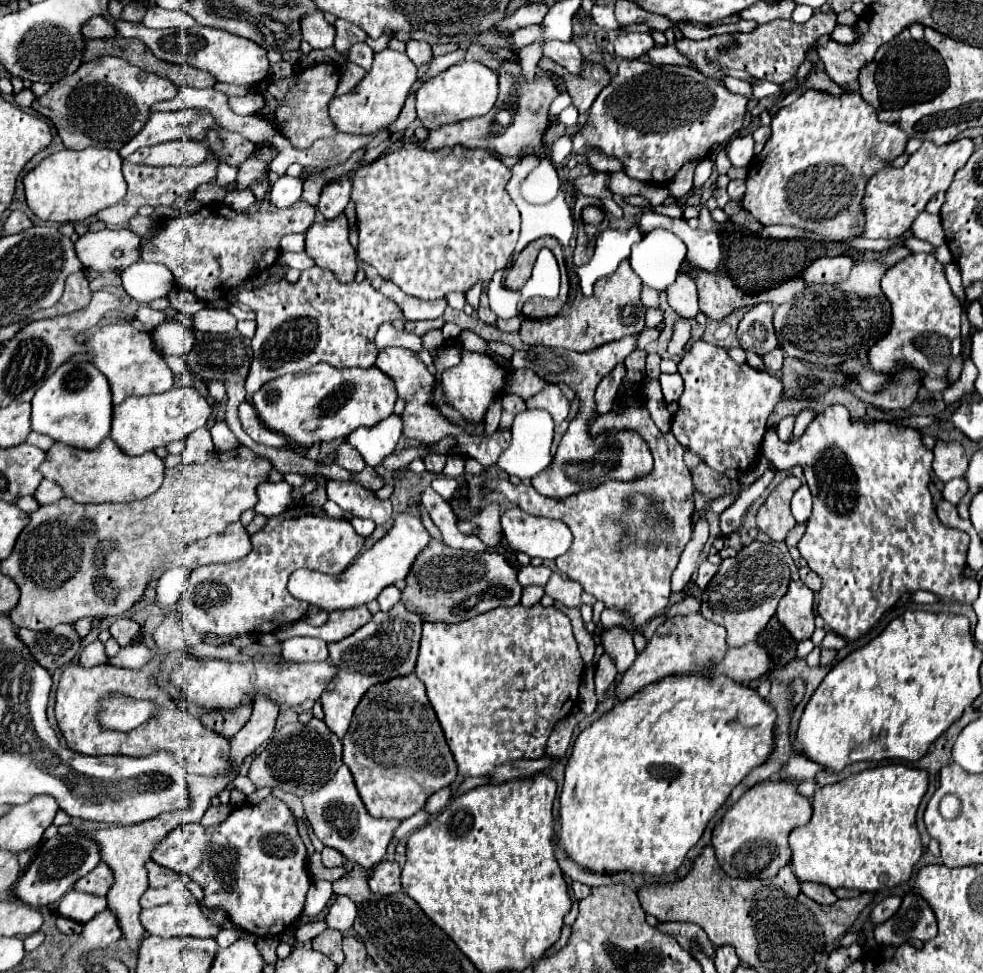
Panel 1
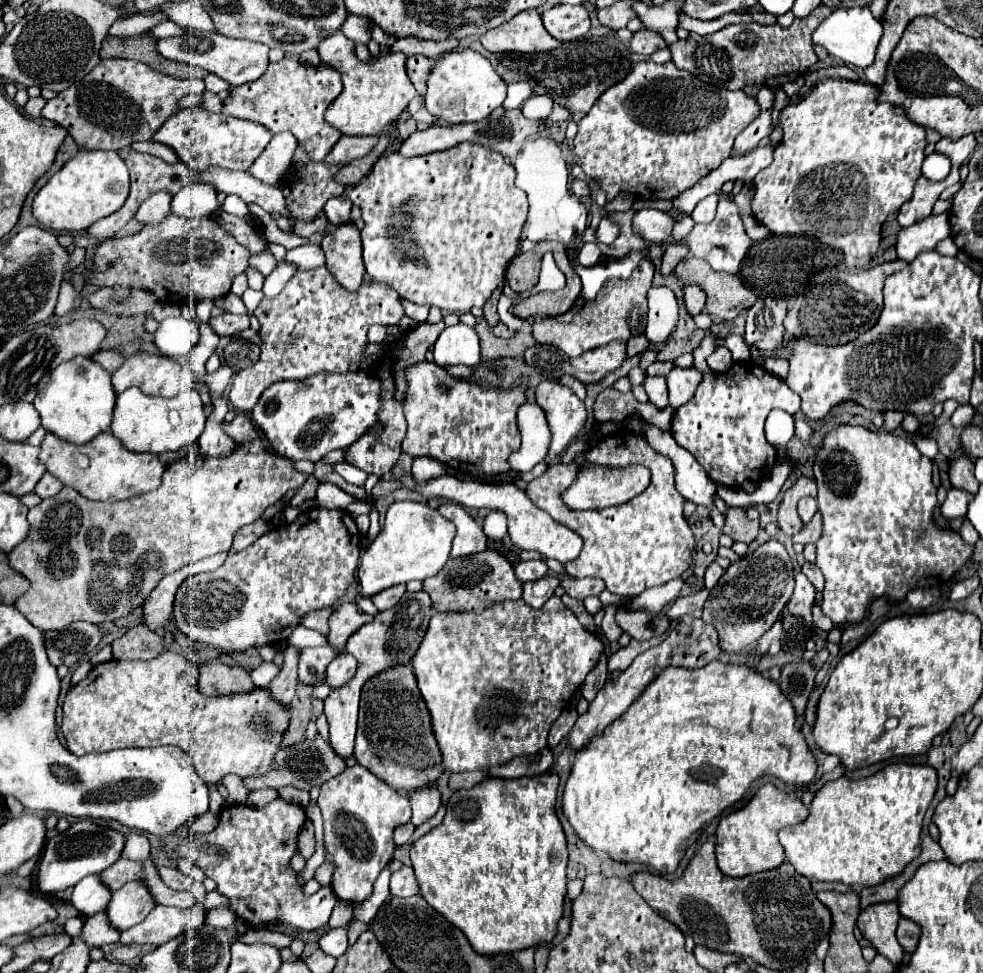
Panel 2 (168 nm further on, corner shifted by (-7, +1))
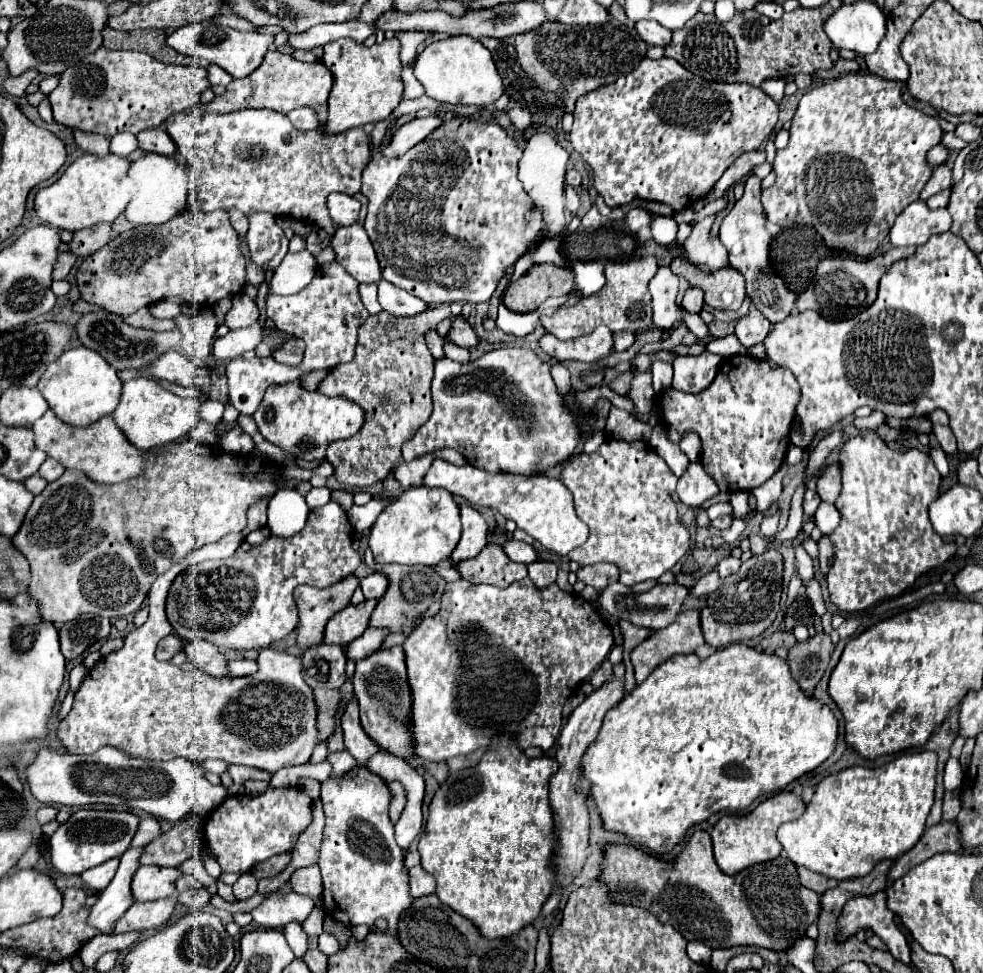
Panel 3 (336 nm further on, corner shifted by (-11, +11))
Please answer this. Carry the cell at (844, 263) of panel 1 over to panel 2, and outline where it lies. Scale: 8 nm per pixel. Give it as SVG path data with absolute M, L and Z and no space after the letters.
M823 80L819 82L813 92L799 104L791 104L785 110L781 110L779 122L783 126L783 140L781 144L775 148L775 160L771 166L767 166L765 170L761 170L755 180L755 198L753 198L753 214L755 218L769 228L771 234L809 234L815 236L821 244L827 244L835 250L841 250L847 264L851 268L863 268L877 252L879 242L881 242L881 226L887 220L889 214L897 212L905 202L911 200L913 196L913 186L915 180L921 174L921 162L925 158L925 146L927 146L927 138L925 138L925 128L911 122L905 116L897 116L893 106L889 102L879 102L879 86L873 86L869 82L853 82L853 80Z

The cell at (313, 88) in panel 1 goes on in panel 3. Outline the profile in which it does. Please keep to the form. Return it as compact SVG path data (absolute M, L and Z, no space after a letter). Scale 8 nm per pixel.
M269 50L265 54L263 64L247 78L241 80L231 80L227 86L225 94L215 96L213 102L207 106L195 106L197 110L211 110L211 112L235 112L243 108L269 108L281 114L291 112L293 108L313 108L315 114L319 116L319 132L327 134L325 124L327 124L327 96L331 92L333 76L327 72L327 66L323 62L301 62L295 60L291 54L283 54L279 50Z

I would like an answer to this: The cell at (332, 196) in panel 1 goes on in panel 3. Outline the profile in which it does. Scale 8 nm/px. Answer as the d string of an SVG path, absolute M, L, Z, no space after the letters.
M333 192L327 198L327 208L329 208L329 216L333 220L333 224L341 224L341 226L349 226L353 222L357 222L359 216L359 208L361 204L343 192Z

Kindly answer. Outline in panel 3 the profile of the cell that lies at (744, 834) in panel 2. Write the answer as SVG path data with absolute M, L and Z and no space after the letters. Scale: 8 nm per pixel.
M783 790L783 792L777 792L775 796L763 800L753 812L723 816L711 832L713 852L715 852L715 860L717 860L719 868L725 874L737 874L753 864L775 860L783 850L777 836L775 836L777 828L783 822L791 822L791 820L801 818L803 812L805 812L805 802L799 796L795 796L793 792Z

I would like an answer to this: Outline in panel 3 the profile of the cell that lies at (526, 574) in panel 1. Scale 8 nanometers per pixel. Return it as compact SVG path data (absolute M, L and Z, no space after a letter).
M509 538L509 540L503 544L503 550L505 550L505 554L507 554L513 562L517 562L517 564L529 566L529 564L533 564L533 562L539 560L539 554L537 554L537 550L535 550L533 546L529 546L529 544L525 544L525 542L519 542L519 540L513 540L513 538Z

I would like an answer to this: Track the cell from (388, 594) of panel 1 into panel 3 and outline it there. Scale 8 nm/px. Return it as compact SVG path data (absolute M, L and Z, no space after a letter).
M373 572L371 576L367 576L367 578L361 580L361 588L363 588L365 598L375 598L375 600L379 600L379 598L387 592L389 580L387 580L387 576L381 574L381 572Z

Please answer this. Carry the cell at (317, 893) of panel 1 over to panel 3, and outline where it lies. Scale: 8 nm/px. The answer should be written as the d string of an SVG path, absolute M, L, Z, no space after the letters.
M277 892L267 894L265 900L251 910L253 922L265 928L283 928L291 920L303 922L313 910L313 902L305 894L291 892L287 896L279 896Z

